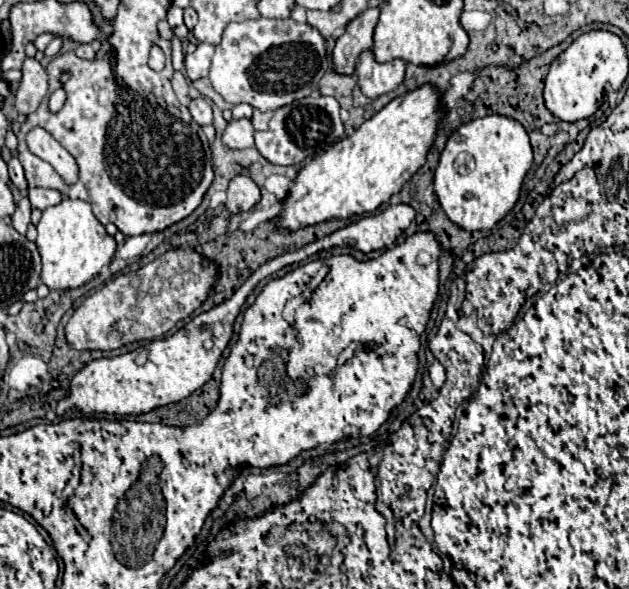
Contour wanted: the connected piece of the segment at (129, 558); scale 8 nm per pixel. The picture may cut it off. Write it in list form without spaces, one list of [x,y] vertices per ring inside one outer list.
[[[146,458],[144,466],[140,468],[140,478],[126,490],[126,494],[118,500],[114,514],[112,514],[112,526],[110,526],[110,544],[114,550],[114,556],[128,568],[140,568],[144,562],[148,562],[156,550],[156,544],[160,542],[166,526],[166,502],[164,494],[160,490],[160,470],[164,464],[160,458]]]

